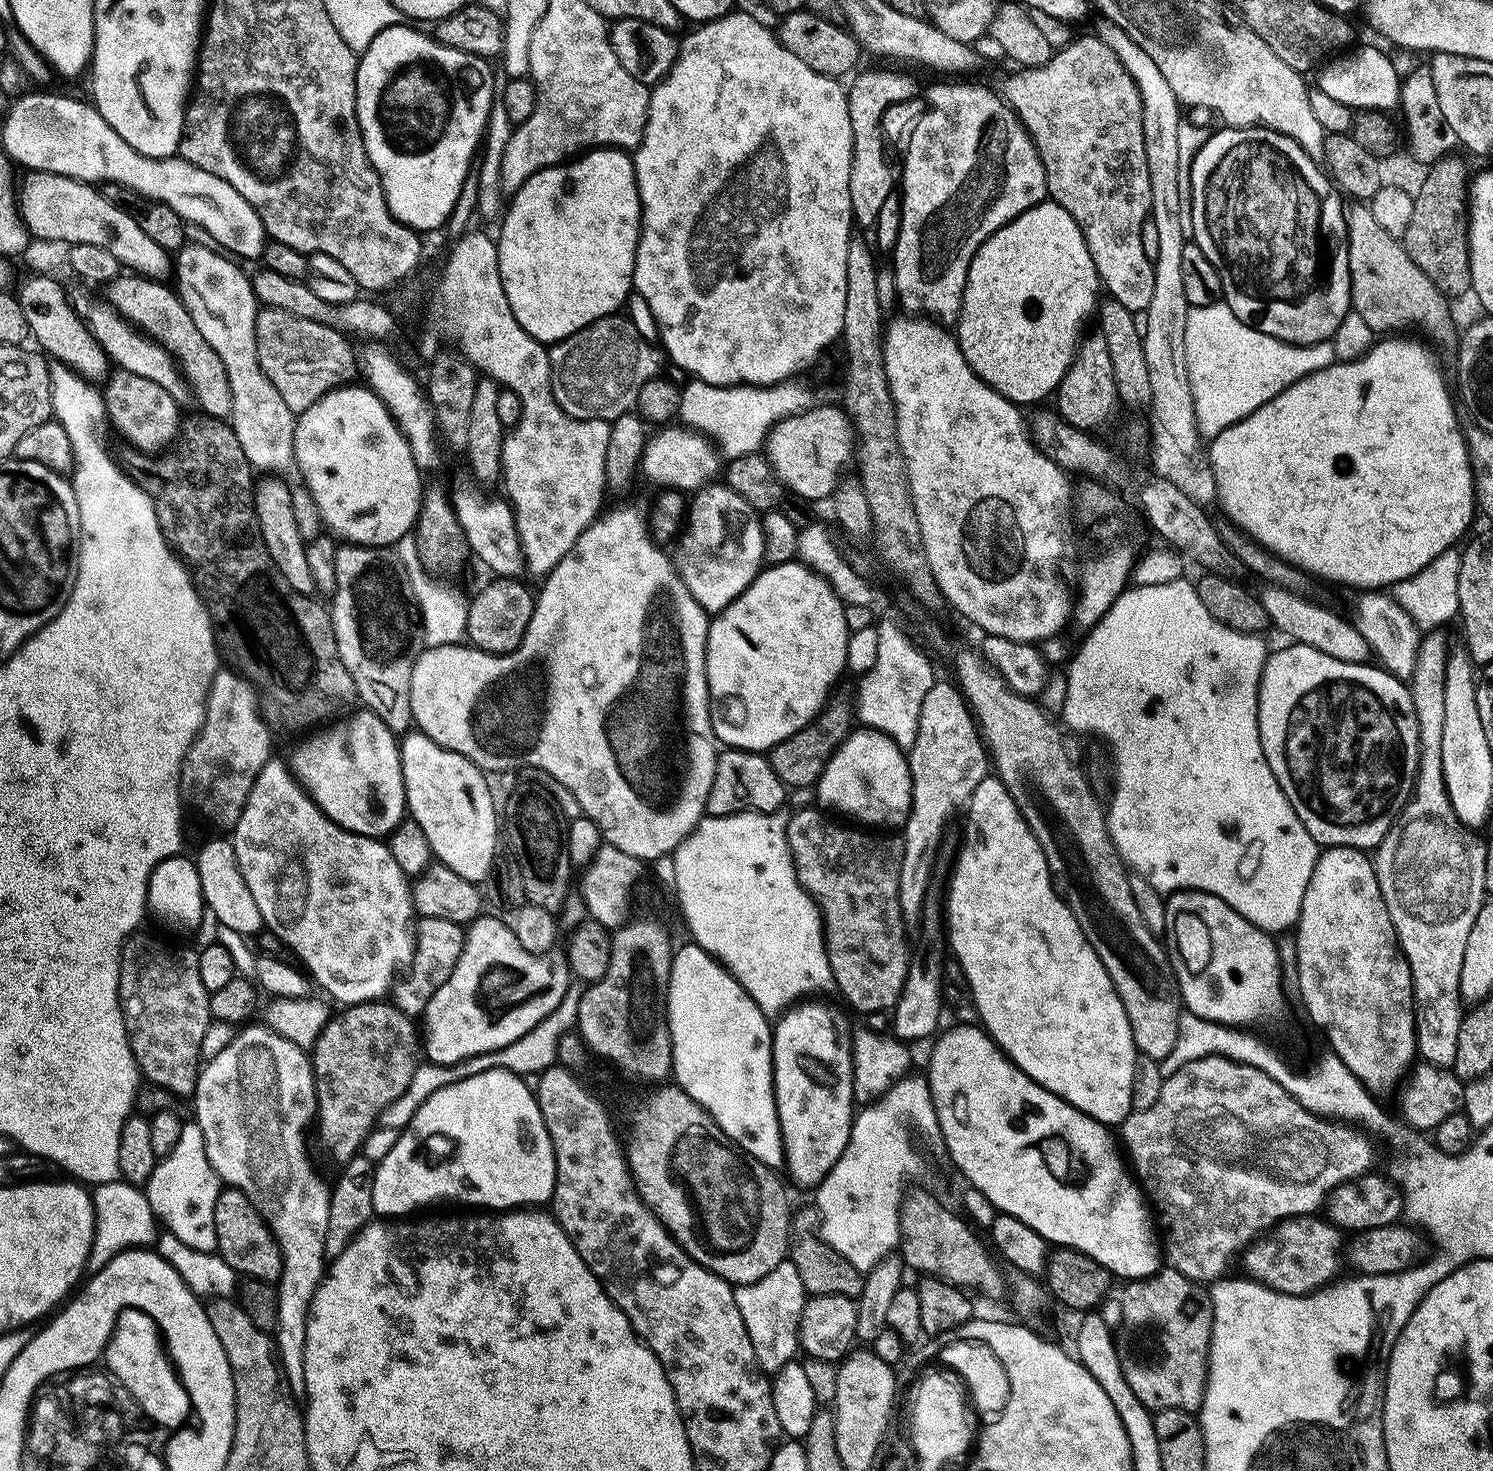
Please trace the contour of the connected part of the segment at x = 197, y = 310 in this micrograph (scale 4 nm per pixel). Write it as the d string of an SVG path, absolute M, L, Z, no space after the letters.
M185 247L177 253L174 262L174 278L178 280L177 293L194 324L201 331L202 338L210 342L214 354L222 358L222 366L226 366L226 374L230 378L230 390L234 398L232 419L230 421L234 434L238 434L238 442L242 442L242 450L251 462L253 469L260 474L284 474L280 472L293 471L296 468L296 437L297 413L286 406L282 394L274 390L274 386L262 370L258 362L258 344L256 342L256 319L260 316L262 305L256 297L253 281L239 268L241 265L235 259L208 248Z

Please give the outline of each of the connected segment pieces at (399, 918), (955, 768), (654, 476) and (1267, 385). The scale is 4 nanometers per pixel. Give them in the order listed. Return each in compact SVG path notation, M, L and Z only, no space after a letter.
M279 758L269 760L267 766L258 774L254 782L254 790L246 802L246 810L238 822L238 826L230 836L232 848L236 852L236 861L240 867L242 878L246 878L246 886L250 886L250 894L254 894L254 902L258 902L258 910L264 919L265 929L273 932L294 955L300 959L299 967L314 981L315 987L329 992L340 1006L355 1006L357 1004L375 1004L383 1001L384 996L393 991L398 983L398 977L407 973L416 957L416 941L418 928L414 923L414 909L412 907L412 890L409 877L405 876L402 866L394 862L394 854L387 843L371 840L365 836L355 836L345 828L340 828L328 815L312 801L308 791L300 785L300 781L292 775L292 769Z
M937 682L934 690L926 694L926 702L922 706L922 718L918 722L918 740L907 753L910 774L913 778L913 804L912 813L902 827L902 843L904 857L902 858L902 878L898 886L898 900L902 902L902 918L904 927L909 930L919 929L926 915L924 903L928 900L928 890L932 886L932 871L936 868L936 851L944 838L944 831L952 814L958 809L963 809L972 799L974 790L982 786L982 782L990 774L990 757L971 709L963 697L963 693L955 683Z
M668 426L657 431L647 441L647 448L644 451L642 463L642 476L652 484L657 484L660 490L675 490L685 494L695 494L701 488L707 488L709 484L721 475L722 453L713 441L707 436L687 427Z
M1224 302L1191 309L1186 329L1186 354L1197 407L1197 426L1204 438L1221 436L1230 426L1250 418L1250 414L1278 398L1278 394L1290 386L1337 363L1331 342L1299 348L1296 344L1270 338L1257 328L1243 324Z

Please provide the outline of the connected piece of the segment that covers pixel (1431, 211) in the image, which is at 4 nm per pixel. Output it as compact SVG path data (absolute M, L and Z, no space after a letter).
M1460 154L1444 156L1427 169L1428 177L1415 193L1413 224L1402 241L1414 266L1422 270L1445 294L1468 292L1472 287L1472 267L1468 249L1468 209L1470 175L1468 164Z

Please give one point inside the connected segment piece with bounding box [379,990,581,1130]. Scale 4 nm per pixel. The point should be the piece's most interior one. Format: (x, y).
(537, 1052)

